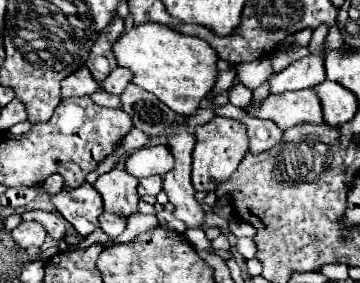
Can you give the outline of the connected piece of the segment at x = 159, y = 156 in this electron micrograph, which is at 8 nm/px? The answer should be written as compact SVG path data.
M149 145L131 153L125 161L125 167L133 177L143 179L149 175L165 175L173 169L173 163L175 161L167 145Z

